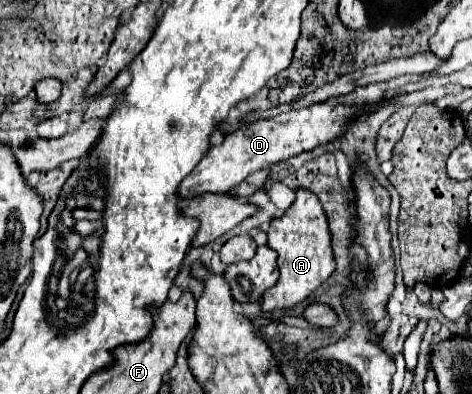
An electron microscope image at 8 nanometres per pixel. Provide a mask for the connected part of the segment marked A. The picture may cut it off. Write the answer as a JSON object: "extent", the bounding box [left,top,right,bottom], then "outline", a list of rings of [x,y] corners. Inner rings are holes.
{"extent":[261,189,335,313],"outline":[[[299,189],[295,203],[281,217],[269,223],[267,245],[279,255],[277,263],[279,263],[281,277],[277,285],[267,289],[267,293],[263,295],[261,301],[263,313],[271,313],[273,309],[293,309],[295,305],[303,303],[335,271],[327,217],[321,209],[319,199],[307,189]]]}

